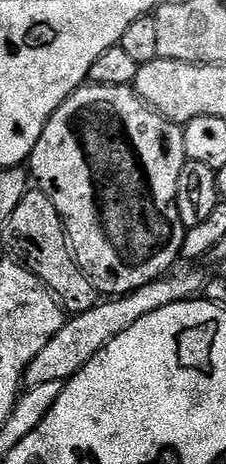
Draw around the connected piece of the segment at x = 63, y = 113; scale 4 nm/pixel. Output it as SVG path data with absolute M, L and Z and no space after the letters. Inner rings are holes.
M84 84L72 92L69 100L65 100L65 104L61 104L61 108L57 108L57 112L53 112L49 124L45 124L45 132L41 132L41 140L37 140L37 148L33 148L29 159L29 174L34 185L41 192L45 192L45 196L49 196L49 200L53 200L53 208L57 208L57 212L61 216L71 252L83 270L83 274L91 281L93 288L99 291L100 295L131 294L137 288L164 277L172 269L170 266L175 261L180 261L185 228L181 224L181 216L177 212L177 179L181 177L181 168L187 161L183 126L177 122L170 122L165 116L157 113L152 106L146 106L131 86Z

